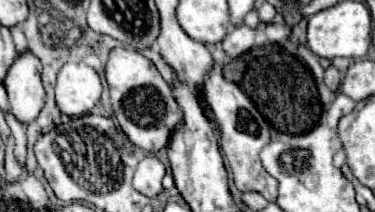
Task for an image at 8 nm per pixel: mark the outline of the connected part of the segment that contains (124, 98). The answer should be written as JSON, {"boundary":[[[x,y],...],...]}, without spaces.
{"boundary":[[[114,48],[106,64],[106,82],[110,88],[114,116],[126,138],[146,152],[158,152],[166,148],[184,114],[172,96],[172,88],[160,76],[156,66],[136,50]]]}

